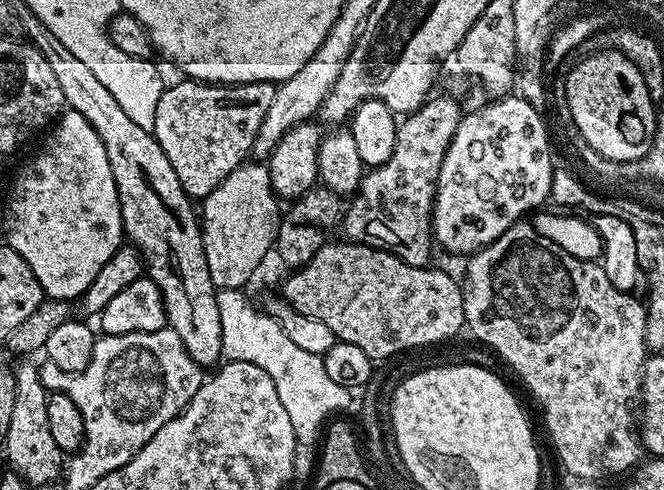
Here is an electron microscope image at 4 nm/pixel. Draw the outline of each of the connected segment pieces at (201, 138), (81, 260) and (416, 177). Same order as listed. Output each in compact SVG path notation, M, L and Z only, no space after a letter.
M180 78L177 84L169 83L165 87L162 98L158 98L158 110L154 110L151 133L158 146L162 146L162 154L170 158L170 166L174 166L174 174L178 174L178 182L182 182L188 197L205 198L210 195L234 169L249 159L262 126L262 118L266 118L266 110L270 110L270 102L274 102L276 90L276 84L266 82L204 84L200 80L187 78Z
M68 110L55 121L51 132L52 137L17 174L12 184L8 217L4 220L8 227L6 244L24 259L30 270L34 270L34 278L38 278L47 299L72 302L87 292L90 282L98 278L98 270L102 270L102 266L106 266L106 262L110 262L112 255L122 247L124 223L110 158L106 158L106 146L102 138L98 138L94 126L90 126L82 114Z
M436 96L425 100L423 106L417 112L409 112L397 123L396 141L394 142L394 154L390 154L390 158L386 158L386 162L382 162L382 166L365 171L360 178L360 189L351 197L350 203L347 205L346 211L342 216L342 232L344 232L349 241L354 244L365 244L371 248L379 248L393 252L398 258L402 258L402 262L406 262L410 266L418 266L419 268L427 268L433 263L432 248L434 249L434 237L432 234L432 203L436 197L436 179L438 178L438 170L442 166L442 158L446 158L446 150L450 146L450 142L454 138L454 134L460 125L460 117L462 115L462 107L452 96Z

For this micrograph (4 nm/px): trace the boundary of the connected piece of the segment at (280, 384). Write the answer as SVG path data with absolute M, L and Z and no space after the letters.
M219 289L216 293L223 357L227 360L253 362L266 370L275 381L278 398L290 414L297 439L302 442L314 437L317 439L320 434L318 428L327 423L330 414L339 413L352 398L351 391L327 377L323 357L307 353L302 346L295 345L281 324L257 307L255 309L244 293L243 289Z

